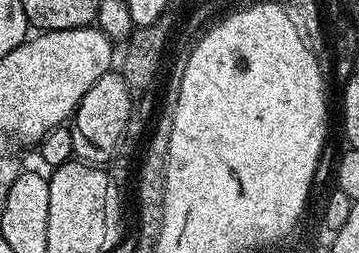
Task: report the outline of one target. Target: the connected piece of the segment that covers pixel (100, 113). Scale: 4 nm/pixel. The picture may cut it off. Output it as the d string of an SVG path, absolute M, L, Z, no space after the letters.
M110 72L99 76L87 96L78 104L71 119L73 132L74 159L90 164L105 164L105 161L116 155L119 145L126 137L125 129L129 126L129 117L133 114L133 98L127 80L120 72Z

